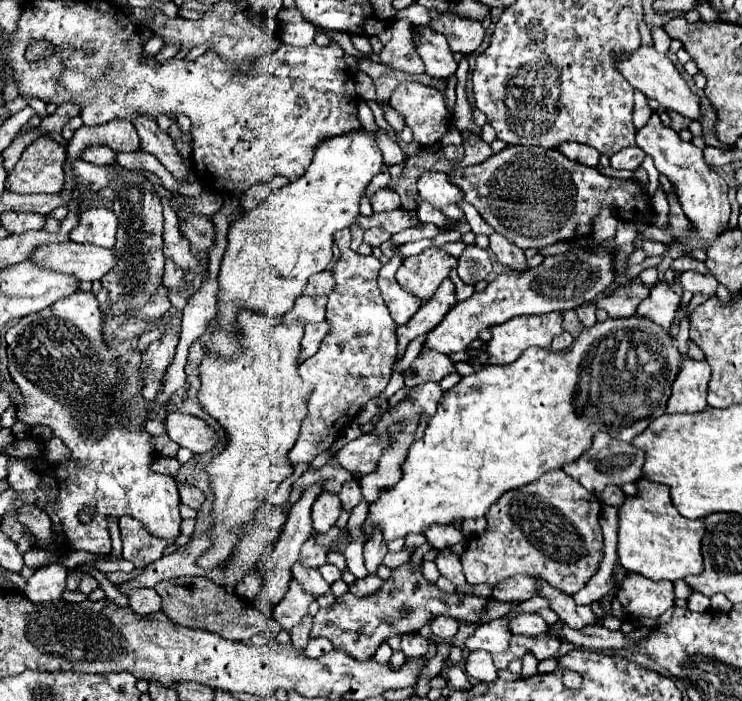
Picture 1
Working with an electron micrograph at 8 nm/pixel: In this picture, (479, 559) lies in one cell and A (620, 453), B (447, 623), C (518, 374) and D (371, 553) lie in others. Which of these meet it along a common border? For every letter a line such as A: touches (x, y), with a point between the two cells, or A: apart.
A: touches (576, 481)
B: apart
C: touches (520, 487)
D: apart

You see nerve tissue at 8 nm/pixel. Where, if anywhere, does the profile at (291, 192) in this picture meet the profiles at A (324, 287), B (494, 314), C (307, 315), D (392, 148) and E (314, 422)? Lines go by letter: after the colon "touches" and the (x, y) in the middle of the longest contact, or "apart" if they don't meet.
A: touches (311, 276)
B: apart
C: touches (293, 304)
D: touches (379, 147)
E: touches (338, 231)

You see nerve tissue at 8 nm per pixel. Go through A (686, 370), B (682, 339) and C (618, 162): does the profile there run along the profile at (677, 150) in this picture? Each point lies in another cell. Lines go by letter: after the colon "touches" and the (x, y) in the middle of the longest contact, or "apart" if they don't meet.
A: apart
B: apart
C: touches (641, 149)

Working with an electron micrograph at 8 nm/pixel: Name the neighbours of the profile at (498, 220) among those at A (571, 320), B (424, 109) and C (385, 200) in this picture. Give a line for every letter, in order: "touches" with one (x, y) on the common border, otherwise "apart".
A: apart
B: apart
C: apart

